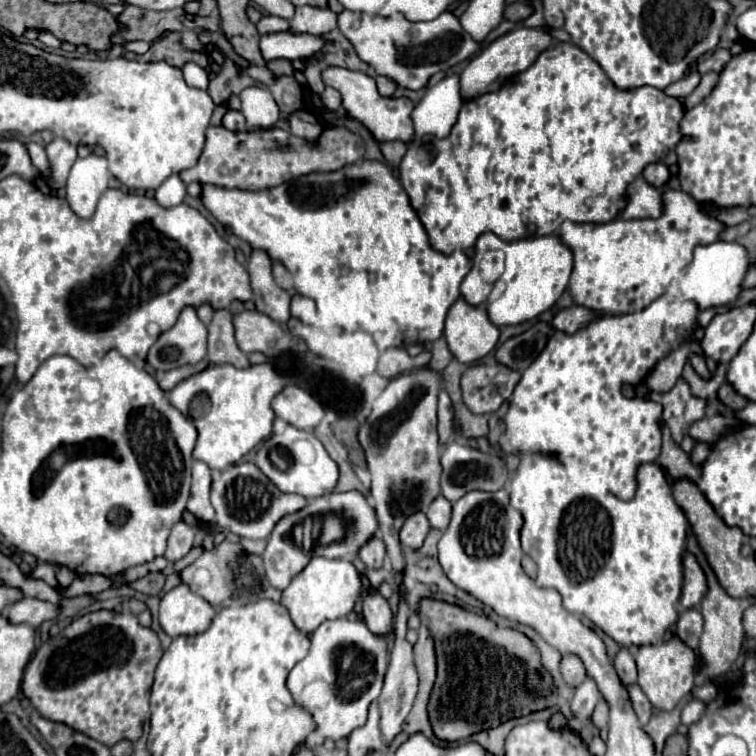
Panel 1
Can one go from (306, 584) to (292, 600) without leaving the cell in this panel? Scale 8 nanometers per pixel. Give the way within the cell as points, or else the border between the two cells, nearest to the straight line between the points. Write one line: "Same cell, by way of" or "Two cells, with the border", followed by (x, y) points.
Same cell, by way of (296, 589)

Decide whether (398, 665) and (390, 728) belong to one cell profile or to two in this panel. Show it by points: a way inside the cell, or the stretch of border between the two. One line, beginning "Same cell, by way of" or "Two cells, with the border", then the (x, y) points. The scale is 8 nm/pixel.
Same cell, by way of (395, 697)

